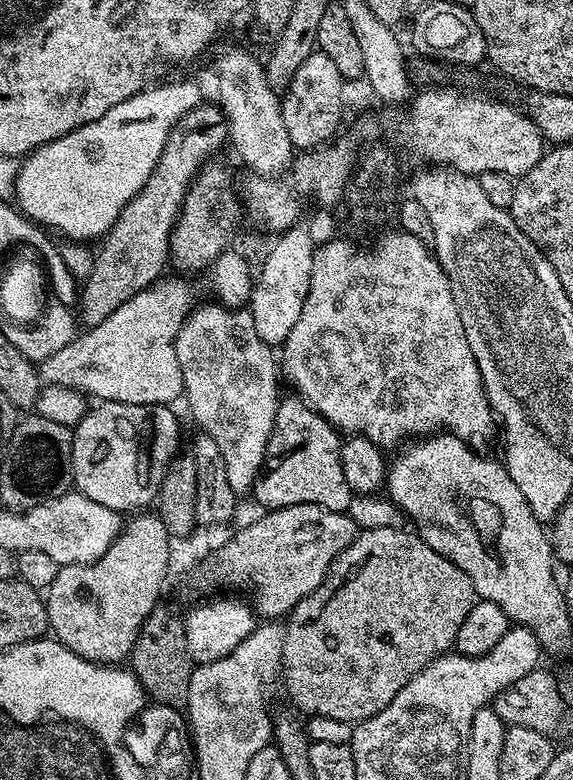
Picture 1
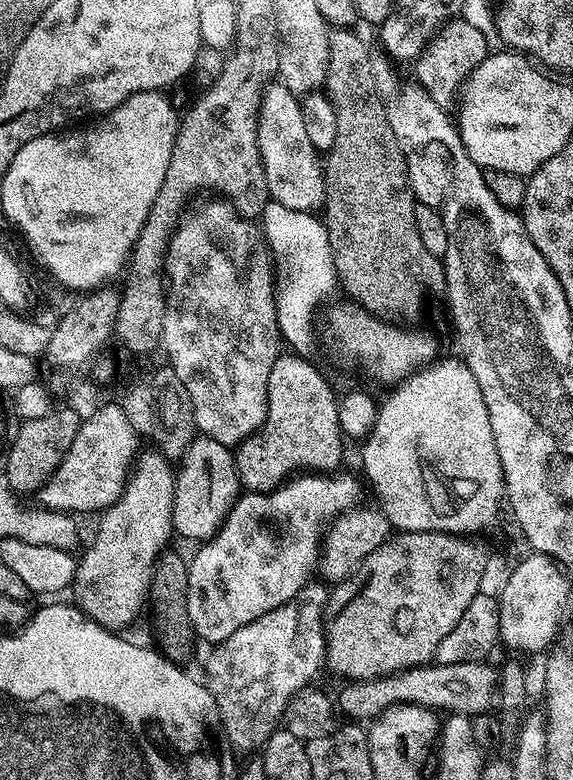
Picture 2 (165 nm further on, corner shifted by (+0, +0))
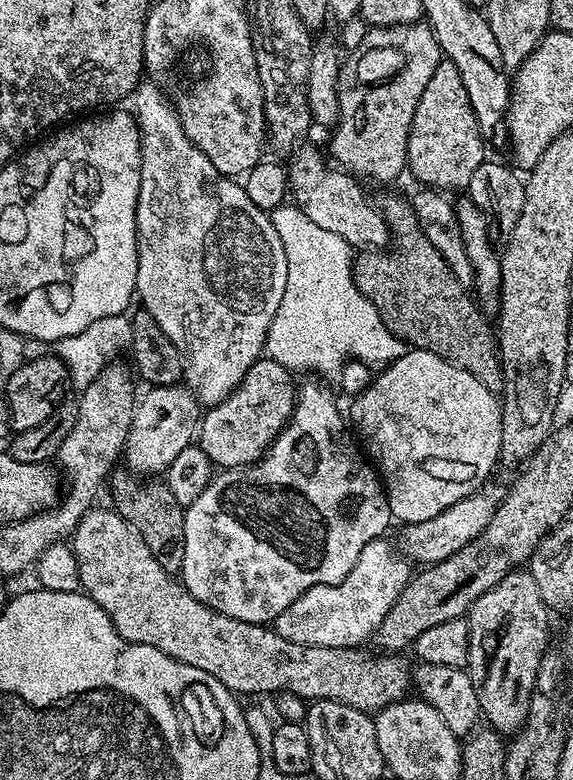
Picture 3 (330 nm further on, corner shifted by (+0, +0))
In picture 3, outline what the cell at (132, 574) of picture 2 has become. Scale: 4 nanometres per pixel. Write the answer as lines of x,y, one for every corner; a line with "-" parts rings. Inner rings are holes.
183,383
178,384
157,384
147,389
149,392
145,396
139,397
136,409
132,415
130,422
130,430
128,437
124,443
122,460
131,471
145,477
152,478
157,474
163,473
170,462
174,462
174,458
178,458
178,454
182,454
182,450
186,450
193,443
194,437
197,435
202,419
202,405
196,399
192,389

